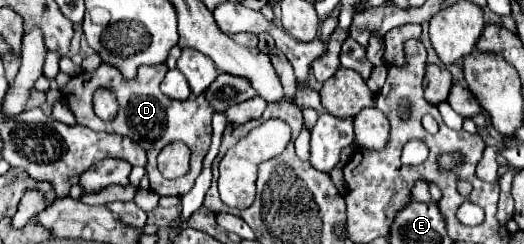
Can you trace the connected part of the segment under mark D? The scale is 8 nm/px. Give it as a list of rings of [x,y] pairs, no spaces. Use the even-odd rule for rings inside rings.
[[[101,63],[95,71],[87,73],[79,73],[75,75],[65,87],[63,87],[63,99],[69,105],[69,109],[73,111],[73,115],[77,117],[77,121],[93,131],[105,131],[105,133],[121,133],[121,135],[131,135],[139,145],[143,145],[143,149],[149,153],[149,161],[147,161],[147,175],[151,181],[151,189],[157,195],[183,195],[183,193],[173,193],[173,191],[185,191],[189,193],[195,185],[197,175],[201,173],[201,165],[203,165],[203,157],[209,151],[211,145],[211,117],[213,117],[213,109],[209,109],[209,103],[205,101],[203,95],[195,97],[191,95],[185,101],[175,101],[169,99],[161,93],[159,85],[163,81],[167,73],[167,65],[151,65],[151,67],[139,67],[135,79],[125,79],[121,75],[119,69],[115,69],[109,63]],[[99,87],[109,87],[117,93],[117,99],[121,101],[121,113],[117,115],[117,119],[109,125],[105,125],[105,121],[101,121],[99,117],[95,117],[93,113],[93,93]],[[171,141],[183,141],[187,143],[187,147],[193,151],[193,171],[189,171],[185,177],[179,177],[175,181],[163,179],[163,175],[157,169],[157,155],[161,151],[163,145],[171,143]]]

